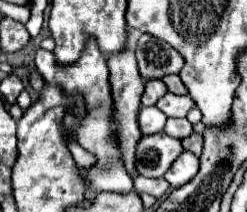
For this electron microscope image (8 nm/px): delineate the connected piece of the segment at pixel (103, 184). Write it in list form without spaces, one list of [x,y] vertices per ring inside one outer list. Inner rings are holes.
[[[90,38],[86,42],[86,48],[82,50],[80,58],[72,64],[60,64],[52,52],[38,50],[36,52],[36,68],[42,74],[46,84],[58,84],[64,94],[70,98],[82,96],[84,100],[84,114],[76,116],[76,110],[72,106],[66,108],[64,114],[64,124],[74,132],[74,138],[84,150],[90,150],[96,156],[96,164],[88,170],[84,170],[84,180],[88,182],[88,188],[96,194],[100,192],[116,192],[116,194],[128,194],[133,190],[132,176],[124,170],[121,152],[116,148],[115,143],[111,140],[112,118],[114,118],[114,102],[112,92],[110,92],[110,80],[108,80],[108,64],[106,58],[102,56],[98,42]]]

